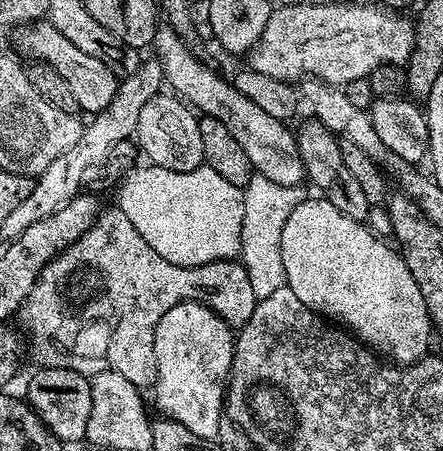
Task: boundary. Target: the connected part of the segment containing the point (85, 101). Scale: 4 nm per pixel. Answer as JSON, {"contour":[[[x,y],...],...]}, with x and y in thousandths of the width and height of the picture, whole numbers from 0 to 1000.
{"contour":[[[86,44],[72,53],[56,53],[45,60],[47,111],[65,126],[65,133],[104,137],[142,177],[151,177],[158,220],[169,228],[176,246],[194,244],[194,255],[221,253],[251,222],[264,202],[266,171],[242,151],[226,133],[214,133],[214,124],[196,124],[181,106],[169,106],[151,80],[142,80],[108,44]]]}

